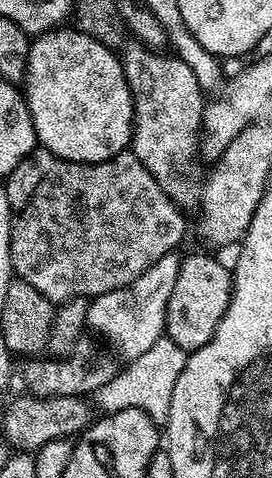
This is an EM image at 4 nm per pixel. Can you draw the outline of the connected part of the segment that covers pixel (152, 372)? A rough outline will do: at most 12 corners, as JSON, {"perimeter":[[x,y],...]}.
{"perimeter":[[168,336],[122,367],[92,401],[168,423],[188,353]]}

